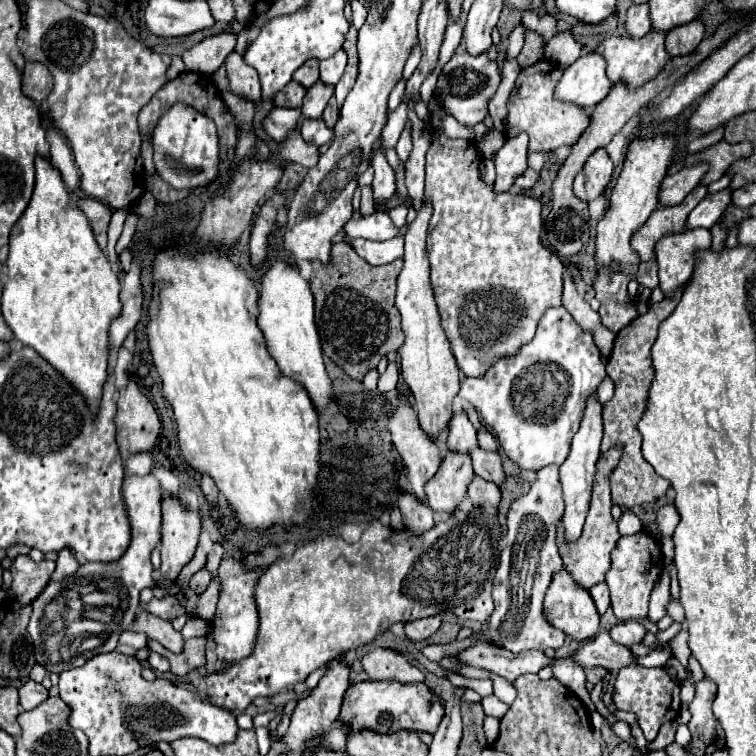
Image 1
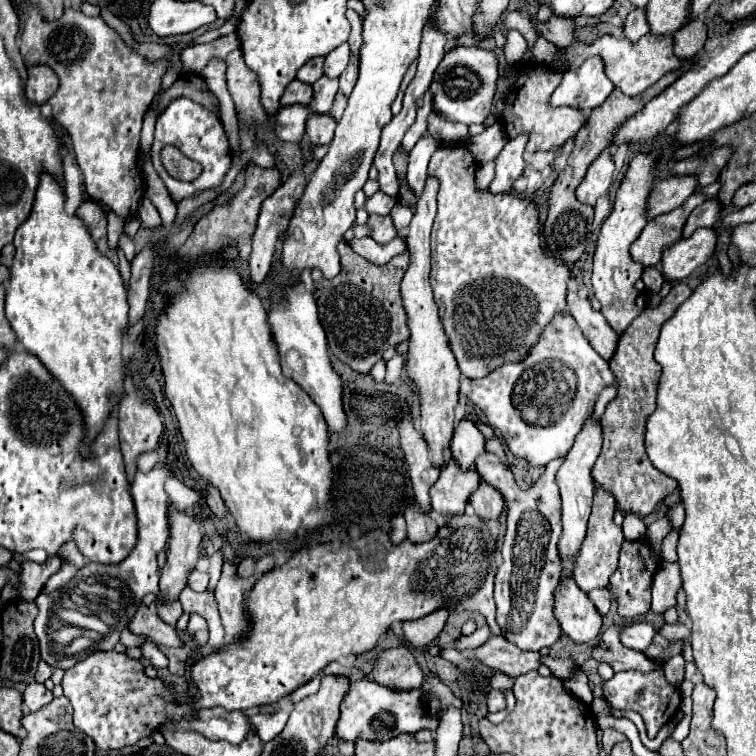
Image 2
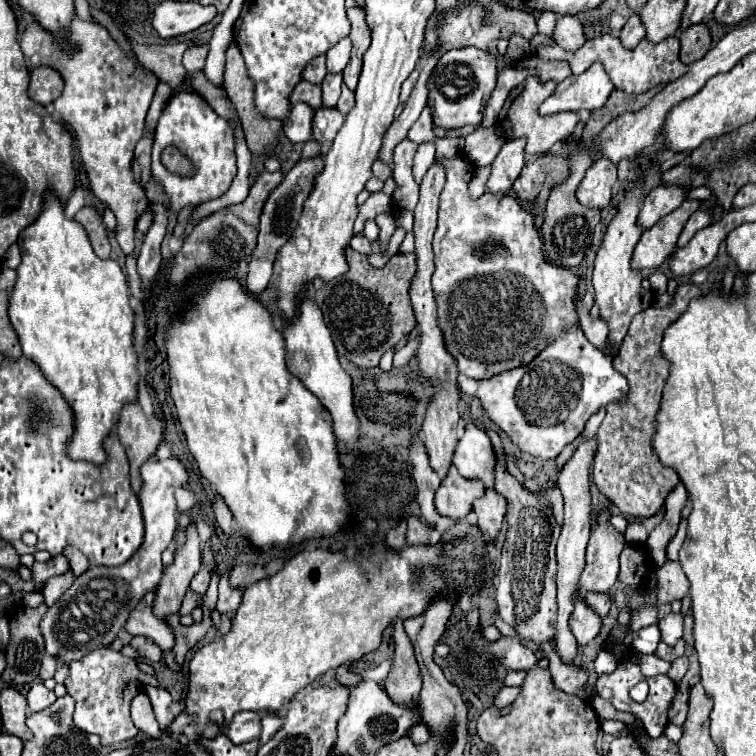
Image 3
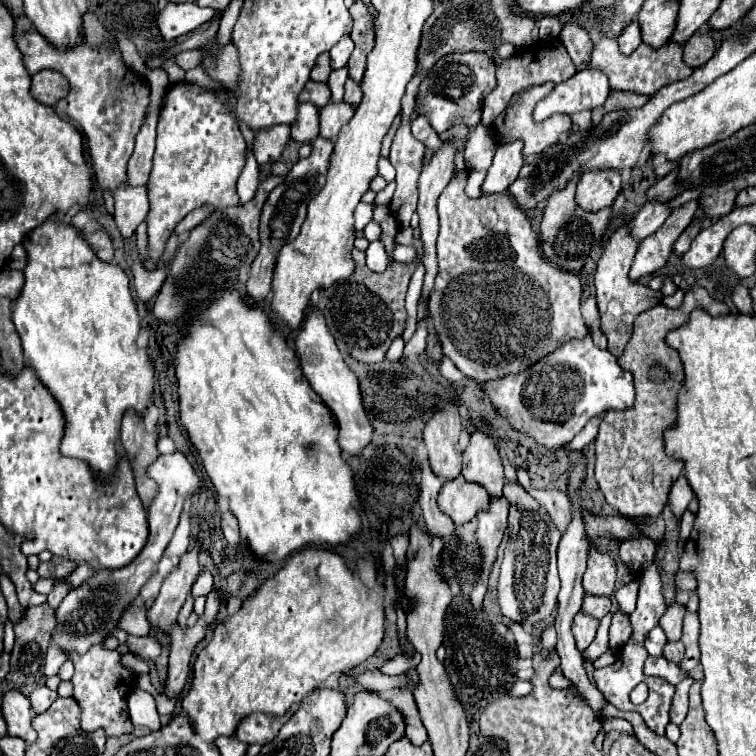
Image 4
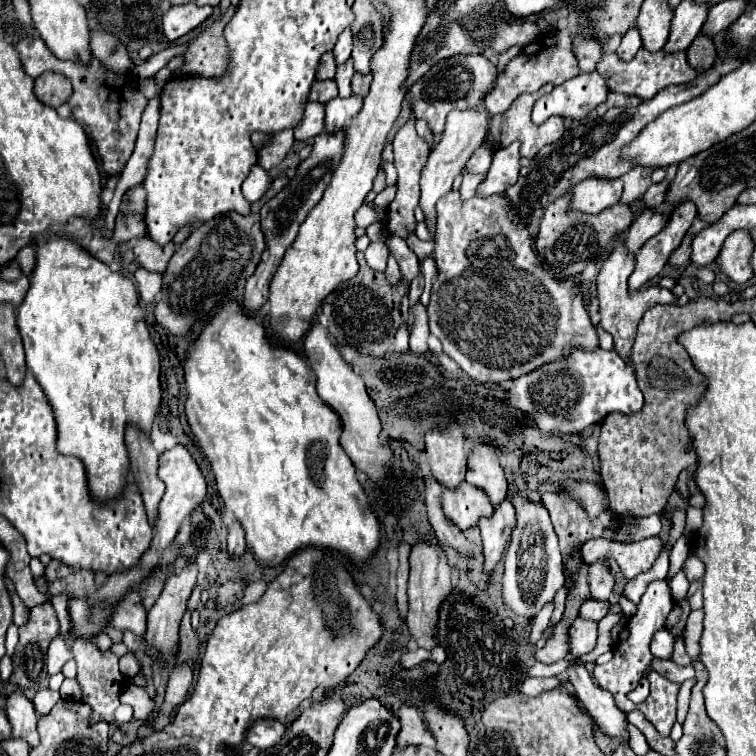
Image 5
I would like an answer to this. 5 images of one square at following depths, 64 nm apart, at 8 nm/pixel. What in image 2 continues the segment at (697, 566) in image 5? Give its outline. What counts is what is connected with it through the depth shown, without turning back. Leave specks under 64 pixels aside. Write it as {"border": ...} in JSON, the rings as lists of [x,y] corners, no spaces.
{"border":[[[664,562],[664,568],[654,576],[652,584],[652,612],[664,614],[676,604],[676,592],[680,588],[680,570],[678,564]]]}

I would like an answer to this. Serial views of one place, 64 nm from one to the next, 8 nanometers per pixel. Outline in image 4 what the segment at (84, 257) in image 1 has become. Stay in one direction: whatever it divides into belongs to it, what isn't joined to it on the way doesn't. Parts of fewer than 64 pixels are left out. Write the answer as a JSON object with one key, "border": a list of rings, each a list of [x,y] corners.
{"border":[[[50,216],[44,224],[34,228],[22,240],[22,246],[26,248],[28,262],[24,268],[24,286],[12,306],[12,322],[22,340],[24,362],[36,370],[38,378],[48,386],[64,410],[66,432],[60,452],[68,458],[88,462],[98,476],[108,478],[116,470],[120,458],[118,438],[124,412],[128,408],[144,412],[148,400],[152,400],[154,388],[154,366],[150,356],[136,346],[140,318],[130,292],[130,280],[118,264],[102,262],[76,228],[58,224],[56,216]]]}

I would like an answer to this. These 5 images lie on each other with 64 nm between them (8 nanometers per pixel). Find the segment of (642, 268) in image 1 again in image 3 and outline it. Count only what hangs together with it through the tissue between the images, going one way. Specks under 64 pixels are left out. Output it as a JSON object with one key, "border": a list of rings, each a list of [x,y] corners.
{"border":[[[652,272],[648,276],[648,282],[652,286],[652,290],[656,290],[658,294],[664,294],[666,292],[666,284],[668,284],[668,278],[662,274],[662,272]]]}

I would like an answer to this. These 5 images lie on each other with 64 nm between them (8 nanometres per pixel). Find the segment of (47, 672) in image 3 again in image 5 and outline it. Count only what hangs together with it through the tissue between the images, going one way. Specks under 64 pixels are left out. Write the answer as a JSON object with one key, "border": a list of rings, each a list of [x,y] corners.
{"border":[[[56,636],[52,642],[50,642],[50,648],[48,648],[48,660],[46,660],[46,668],[48,668],[48,674],[58,674],[62,670],[62,666],[72,658],[72,650],[66,646],[64,638],[62,636]]]}

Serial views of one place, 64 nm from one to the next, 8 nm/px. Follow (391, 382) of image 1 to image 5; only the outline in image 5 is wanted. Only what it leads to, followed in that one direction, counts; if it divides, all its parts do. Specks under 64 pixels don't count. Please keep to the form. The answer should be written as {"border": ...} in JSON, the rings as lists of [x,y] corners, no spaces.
{"border":[[[418,302],[414,306],[414,328],[410,332],[410,352],[414,354],[424,354],[428,350],[428,336],[430,336],[430,330],[428,330],[428,316],[426,316],[426,308]]]}

